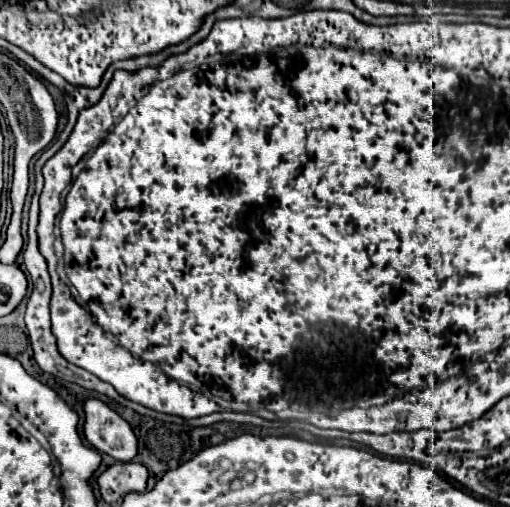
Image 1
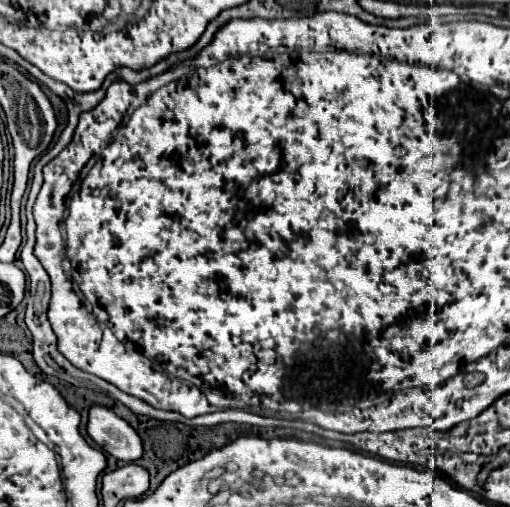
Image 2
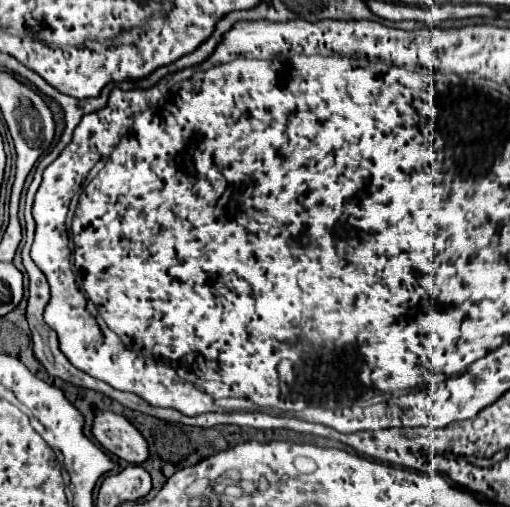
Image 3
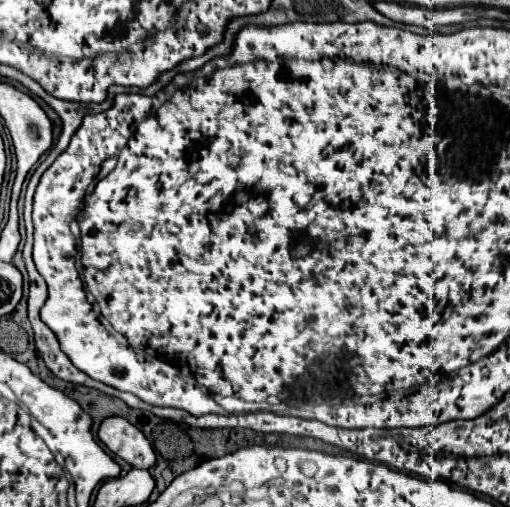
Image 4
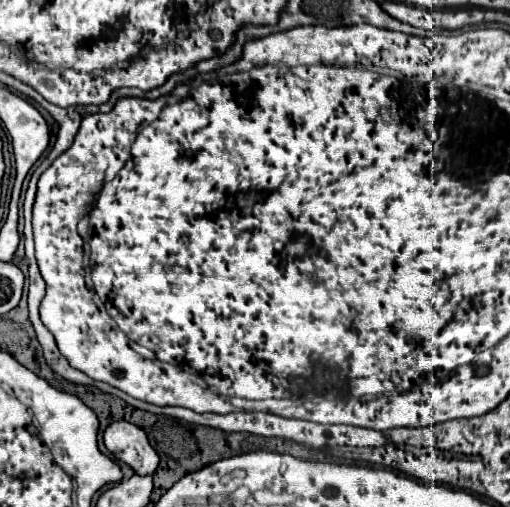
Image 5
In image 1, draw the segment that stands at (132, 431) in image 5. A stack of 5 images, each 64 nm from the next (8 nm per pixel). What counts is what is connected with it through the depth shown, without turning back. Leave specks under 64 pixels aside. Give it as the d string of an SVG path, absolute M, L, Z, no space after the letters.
M98 398L84 400L86 440L100 452L128 462L138 452L138 440L130 424Z

